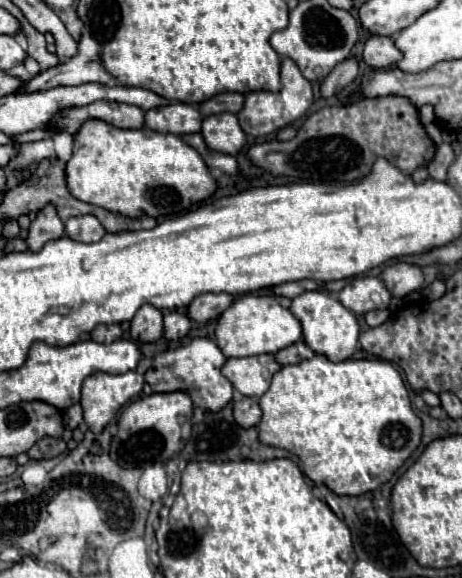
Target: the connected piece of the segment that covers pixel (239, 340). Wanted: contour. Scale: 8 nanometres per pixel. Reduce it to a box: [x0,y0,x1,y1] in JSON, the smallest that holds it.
[216,294,302,358]

